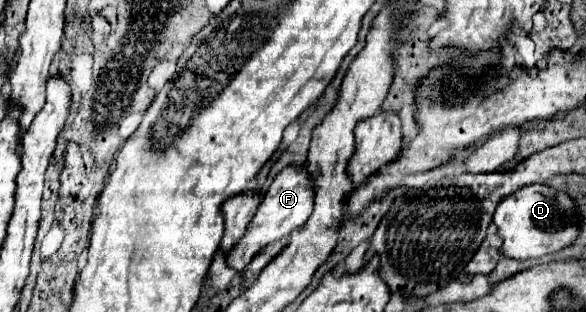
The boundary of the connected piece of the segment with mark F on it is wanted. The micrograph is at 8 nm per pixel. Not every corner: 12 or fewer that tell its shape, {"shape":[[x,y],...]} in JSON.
{"shape":[[308,168],[272,180],[226,260],[244,266],[300,228],[314,206]]}

